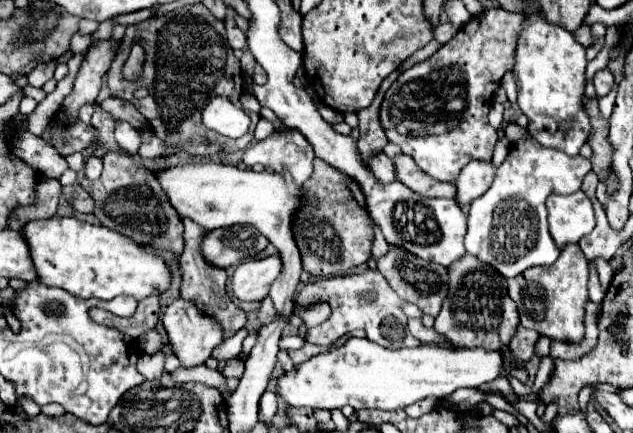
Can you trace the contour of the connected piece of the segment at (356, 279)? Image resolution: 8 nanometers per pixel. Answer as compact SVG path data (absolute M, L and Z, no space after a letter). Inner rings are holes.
M366 268L364 272L358 274L348 274L348 276L330 276L330 278L316 278L314 282L304 284L298 294L296 294L296 304L306 306L308 302L316 300L326 300L332 308L332 314L326 322L308 328L306 332L306 342L312 344L322 344L330 346L336 338L360 328L366 332L366 338L386 346L386 348L406 348L406 346L420 346L420 340L416 340L410 330L408 330L408 318L402 312L402 300L386 282L386 278L372 268ZM364 294L374 294L374 300L366 300Z

